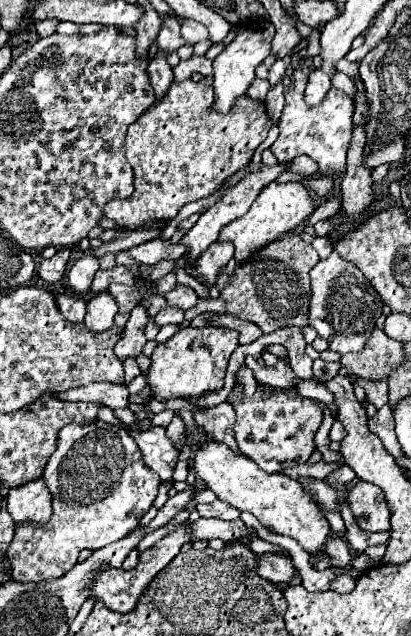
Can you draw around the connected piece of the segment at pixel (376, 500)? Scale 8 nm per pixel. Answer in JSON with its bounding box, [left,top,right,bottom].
[347,481,389,531]

